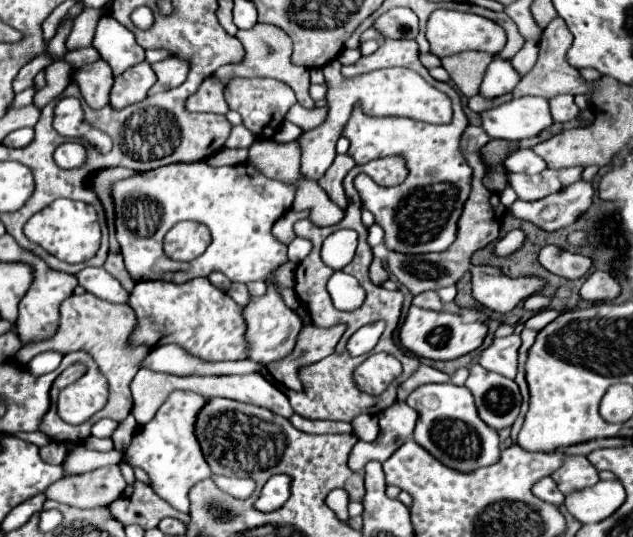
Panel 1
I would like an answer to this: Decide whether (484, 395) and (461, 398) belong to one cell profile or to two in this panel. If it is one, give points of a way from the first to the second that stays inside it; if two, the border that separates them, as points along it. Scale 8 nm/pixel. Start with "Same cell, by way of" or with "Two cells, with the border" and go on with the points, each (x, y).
Two cells, with the border (464, 386), (472, 391), (480, 420), (483, 420), (487, 425), (490, 425), (499, 432)

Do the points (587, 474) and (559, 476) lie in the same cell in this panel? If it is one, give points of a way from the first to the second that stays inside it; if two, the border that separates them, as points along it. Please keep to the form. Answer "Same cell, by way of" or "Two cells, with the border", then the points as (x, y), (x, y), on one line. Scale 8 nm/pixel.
Same cell, by way of (573, 474)

